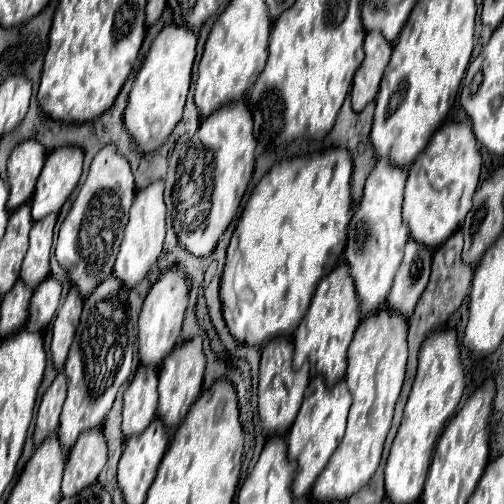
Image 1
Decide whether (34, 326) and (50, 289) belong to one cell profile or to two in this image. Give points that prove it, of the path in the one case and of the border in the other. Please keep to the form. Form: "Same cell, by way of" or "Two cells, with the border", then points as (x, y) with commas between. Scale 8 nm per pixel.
Same cell, by way of (50, 308)

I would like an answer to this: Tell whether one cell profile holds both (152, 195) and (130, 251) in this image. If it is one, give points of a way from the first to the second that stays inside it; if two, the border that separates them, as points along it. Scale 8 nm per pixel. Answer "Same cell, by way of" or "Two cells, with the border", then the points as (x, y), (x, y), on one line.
Same cell, by way of (143, 230)

